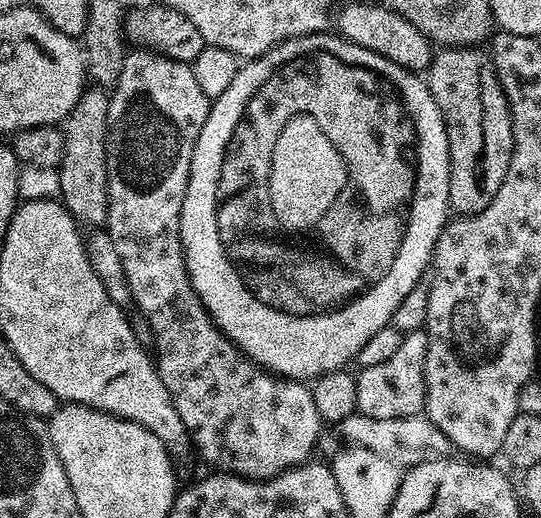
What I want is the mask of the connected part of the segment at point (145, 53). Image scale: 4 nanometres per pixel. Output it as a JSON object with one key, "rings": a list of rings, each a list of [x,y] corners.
{"rings":[[[133,49],[126,54],[123,61],[123,73],[119,75],[117,86],[112,88],[109,97],[109,112],[107,113],[107,185],[109,186],[109,208],[107,209],[107,221],[105,227],[111,237],[111,242],[115,245],[115,250],[119,252],[119,261],[123,261],[123,273],[127,285],[131,289],[133,298],[132,306],[141,310],[141,315],[145,318],[145,323],[149,326],[149,331],[153,334],[152,354],[155,356],[157,372],[167,385],[167,393],[175,405],[175,413],[179,413],[179,421],[189,430],[189,437],[192,446],[197,447],[201,454],[201,459],[205,463],[210,463],[210,468],[227,475],[239,475],[243,479],[274,479],[276,475],[281,475],[292,467],[299,467],[302,463],[308,463],[314,458],[313,449],[320,444],[323,434],[323,424],[319,417],[319,409],[315,409],[313,392],[304,382],[296,379],[283,379],[280,375],[273,375],[265,371],[262,367],[252,363],[233,344],[233,340],[225,336],[225,332],[219,330],[213,318],[207,313],[207,309],[199,301],[199,297],[193,291],[193,282],[189,279],[187,265],[185,264],[185,250],[181,244],[181,214],[183,213],[183,197],[187,193],[187,181],[189,180],[189,170],[191,169],[191,157],[195,153],[195,141],[199,141],[199,133],[209,116],[211,100],[205,96],[203,89],[199,89],[199,84],[195,81],[195,73],[192,66],[188,63],[180,63],[178,59],[172,59],[166,55],[160,55],[158,51],[148,49]]]}

